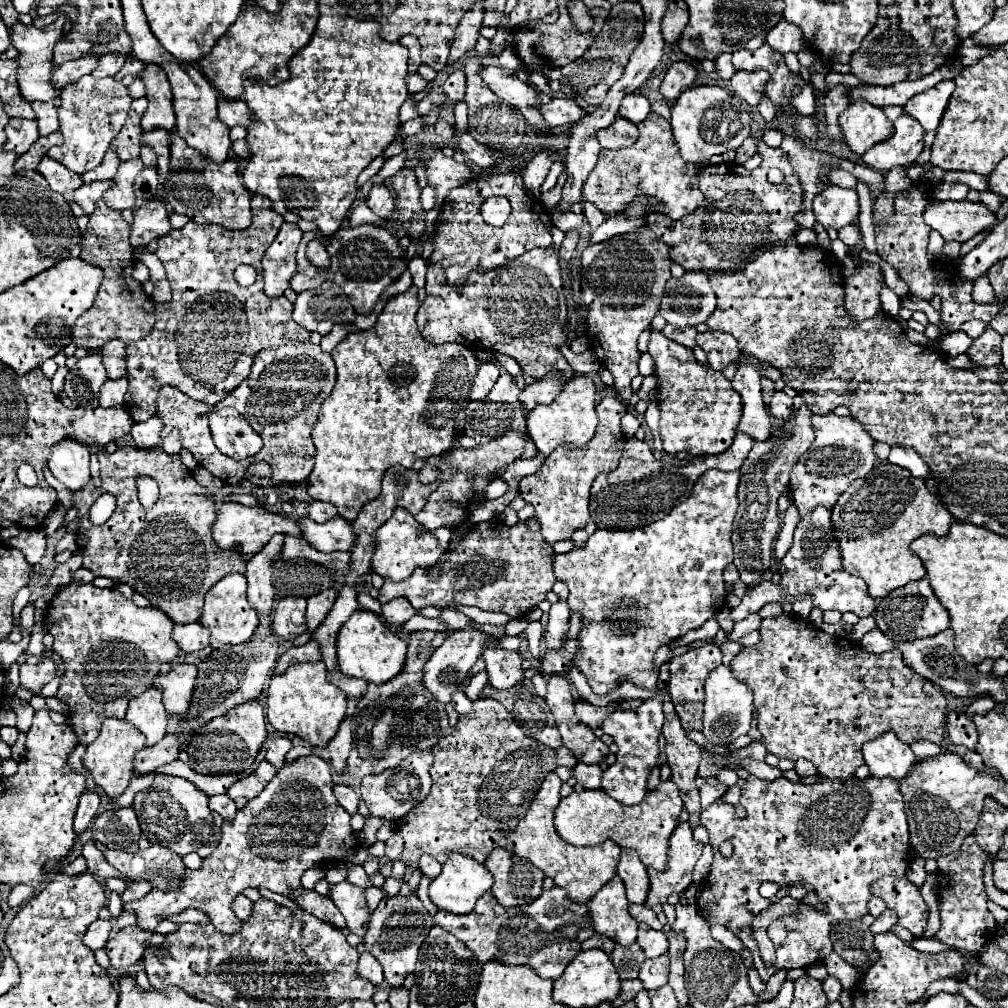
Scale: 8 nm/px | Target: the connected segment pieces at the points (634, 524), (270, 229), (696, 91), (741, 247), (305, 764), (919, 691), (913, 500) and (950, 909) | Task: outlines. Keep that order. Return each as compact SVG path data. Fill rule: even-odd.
M738 432L732 446L718 456L694 456L694 460L686 466L666 466L654 458L650 446L644 440L630 438L624 444L618 468L610 474L600 474L594 480L590 488L590 518L596 522L598 528L604 530L634 530L648 526L664 518L674 506L684 502L692 492L694 480L698 480L706 470L738 470L752 446L754 440Z
M253 195L251 199L252 226L242 232L232 232L222 226L196 224L188 222L182 230L172 230L166 236L158 238L156 256L162 260L166 276L172 286L172 300L168 304L156 306L156 324L148 336L138 342L126 344L126 364L128 364L129 385L124 396L124 408L134 422L144 422L154 416L154 402L164 384L178 384L182 392L188 392L190 398L202 400L208 406L220 402L228 392L232 392L242 380L248 378L254 356L260 350L288 344L288 342L306 342L310 332L292 320L292 302L286 298L268 298L262 290L262 266L260 260L266 248L274 242L280 224L284 222L280 214L270 210L272 201L265 196ZM240 264L256 268L258 280L242 288L234 280L234 270Z
M692 86L686 88L678 102L672 106L670 118L676 144L686 162L698 164L710 160L716 154L738 150L742 142L750 136L752 116L742 100L720 86Z
M758 142L758 154L762 156L762 166L746 174L742 166L738 164L722 164L724 168L698 168L700 176L700 190L708 198L698 212L692 212L690 216L684 216L682 220L670 220L664 214L650 214L650 230L670 248L670 258L672 262L680 264L686 272L688 270L702 270L702 272L712 272L712 270L730 270L738 268L738 258L744 254L748 258L750 254L770 248L770 244L780 244L782 240L794 240L794 234L798 230L798 224L794 222L794 214L802 208L802 188L800 180L794 174L792 166L788 166L788 160L782 150L772 150L764 142ZM770 168L778 168L784 174L784 180L780 184L772 184L766 178L766 172Z
M304 756L288 766L282 766L276 772L276 776L268 782L268 786L262 790L262 794L248 800L248 804L236 812L234 822L224 822L220 844L214 848L214 852L208 858L202 860L202 868L184 872L182 884L178 888L168 892L152 890L144 898L124 904L124 910L132 910L138 916L138 926L150 932L154 932L158 922L162 922L164 914L178 914L188 908L196 908L208 914L210 922L220 932L226 934L238 932L242 920L234 916L230 904L234 896L238 896L246 886L252 888L264 886L280 894L290 894L292 890L300 888L300 876L308 868L312 868L322 860L342 860L356 846L356 838L350 828L350 814L336 802L332 788L334 788L332 768L320 756Z
M794 614L764 618L760 636L762 640L756 646L744 648L732 660L732 668L734 674L754 690L758 730L762 732L766 750L774 756L788 760L806 758L816 764L818 774L842 780L854 776L854 770L864 764L862 744L886 732L894 732L906 744L916 740L930 740L934 744L944 742L946 694L924 676L906 668L898 648L884 654L866 652L854 640L846 636L830 636Z
M878 460L864 478L854 480L846 488L832 508L832 520L846 572L860 576L868 584L870 596L876 600L912 580L922 580L926 568L920 566L920 558L914 556L910 544L928 532L946 536L952 526L950 512L946 512L940 498L926 488L924 480L914 478L906 468L886 460Z
M974 834L966 836L962 842L962 848L958 852L952 852L950 856L940 856L938 858L938 906L940 906L940 916L942 916L942 928L934 936L946 946L954 948L966 948L970 952L978 952L986 942L990 942L996 934L996 920L992 912L988 910L986 902L986 890L984 890L984 862L986 862L986 852L978 846L974 840Z

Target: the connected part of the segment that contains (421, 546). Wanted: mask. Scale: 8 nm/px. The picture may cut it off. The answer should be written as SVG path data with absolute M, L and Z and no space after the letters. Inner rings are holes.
M396 508L394 514L386 520L386 524L382 524L376 532L372 570L382 578L406 580L408 576L412 576L412 572L416 568L426 570L426 568L432 568L434 564L438 564L438 560L442 560L442 554L448 550L450 536L452 536L452 530L444 532L444 528L438 528L438 530L430 532L430 530L422 528L422 524L418 524L408 510ZM440 538L444 542L440 542Z

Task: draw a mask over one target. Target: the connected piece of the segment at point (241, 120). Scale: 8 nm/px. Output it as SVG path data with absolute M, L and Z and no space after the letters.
M220 96L220 102L218 102L218 118L220 120L226 120L226 126L228 128L234 128L234 126L244 126L248 128L250 126L250 108L246 102L242 100L224 100Z

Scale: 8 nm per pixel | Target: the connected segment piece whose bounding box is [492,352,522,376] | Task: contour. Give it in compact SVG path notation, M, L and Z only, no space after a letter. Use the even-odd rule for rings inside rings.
M492 352L492 358L494 358L496 362L500 362L500 364L506 368L506 372L510 372L512 376L516 376L516 374L520 374L520 372L522 372L522 370L518 368L518 362L516 362L514 358L506 356L506 354L498 354L498 352Z

